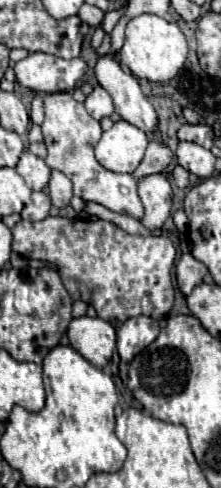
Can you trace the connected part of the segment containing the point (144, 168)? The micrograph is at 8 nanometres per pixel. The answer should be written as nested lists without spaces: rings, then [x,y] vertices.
[[[151,140],[147,146],[147,152],[139,164],[139,168],[133,172],[135,178],[141,178],[143,174],[153,174],[153,172],[163,172],[173,160],[173,150],[157,140]]]

